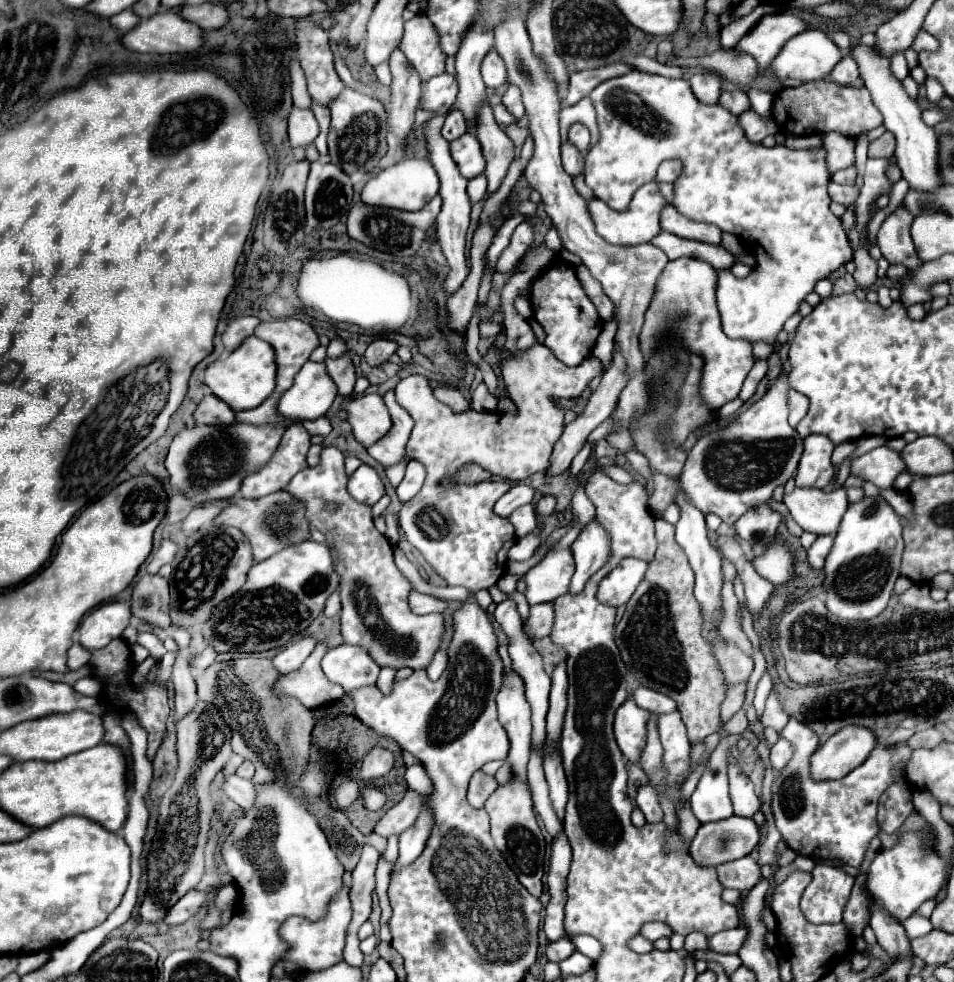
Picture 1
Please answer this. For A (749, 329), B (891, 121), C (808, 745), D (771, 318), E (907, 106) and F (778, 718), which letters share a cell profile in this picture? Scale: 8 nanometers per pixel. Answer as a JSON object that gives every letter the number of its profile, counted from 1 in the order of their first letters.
{"A":1,"B":2,"C":3,"D":1,"E":2,"F":4}

